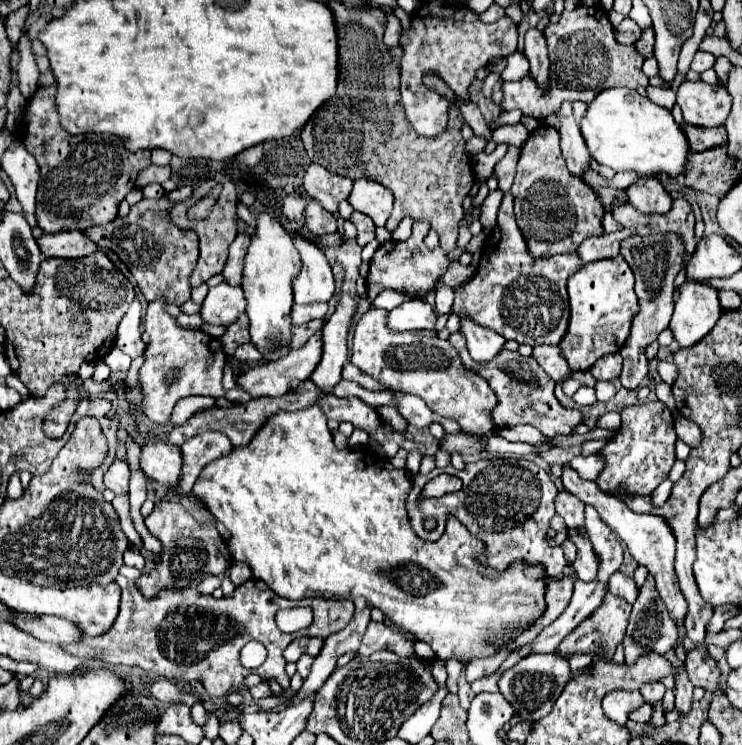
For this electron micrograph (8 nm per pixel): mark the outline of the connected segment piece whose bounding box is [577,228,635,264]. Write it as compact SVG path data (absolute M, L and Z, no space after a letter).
M623 228L623 230L611 232L611 234L601 234L597 238L587 238L577 248L577 252L583 258L583 264L597 262L597 260L603 260L603 258L615 258L619 254L619 242L625 240L627 236L633 236L633 234L635 234L633 230Z

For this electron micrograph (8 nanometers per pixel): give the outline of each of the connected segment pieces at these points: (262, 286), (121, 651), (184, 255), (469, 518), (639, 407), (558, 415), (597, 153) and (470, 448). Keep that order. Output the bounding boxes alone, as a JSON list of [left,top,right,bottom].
[[241,214,301,362],[61,574,355,698],[87,194,199,306],[405,458,567,576],[597,400,675,494],[449,332,583,438],[579,88,689,176],[439,434,483,454]]

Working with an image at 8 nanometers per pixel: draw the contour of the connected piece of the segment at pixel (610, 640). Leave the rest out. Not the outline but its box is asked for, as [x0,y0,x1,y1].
[561,592,631,660]

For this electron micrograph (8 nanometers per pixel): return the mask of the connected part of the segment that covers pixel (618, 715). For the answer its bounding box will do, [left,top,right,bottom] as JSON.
[603,690,645,724]

